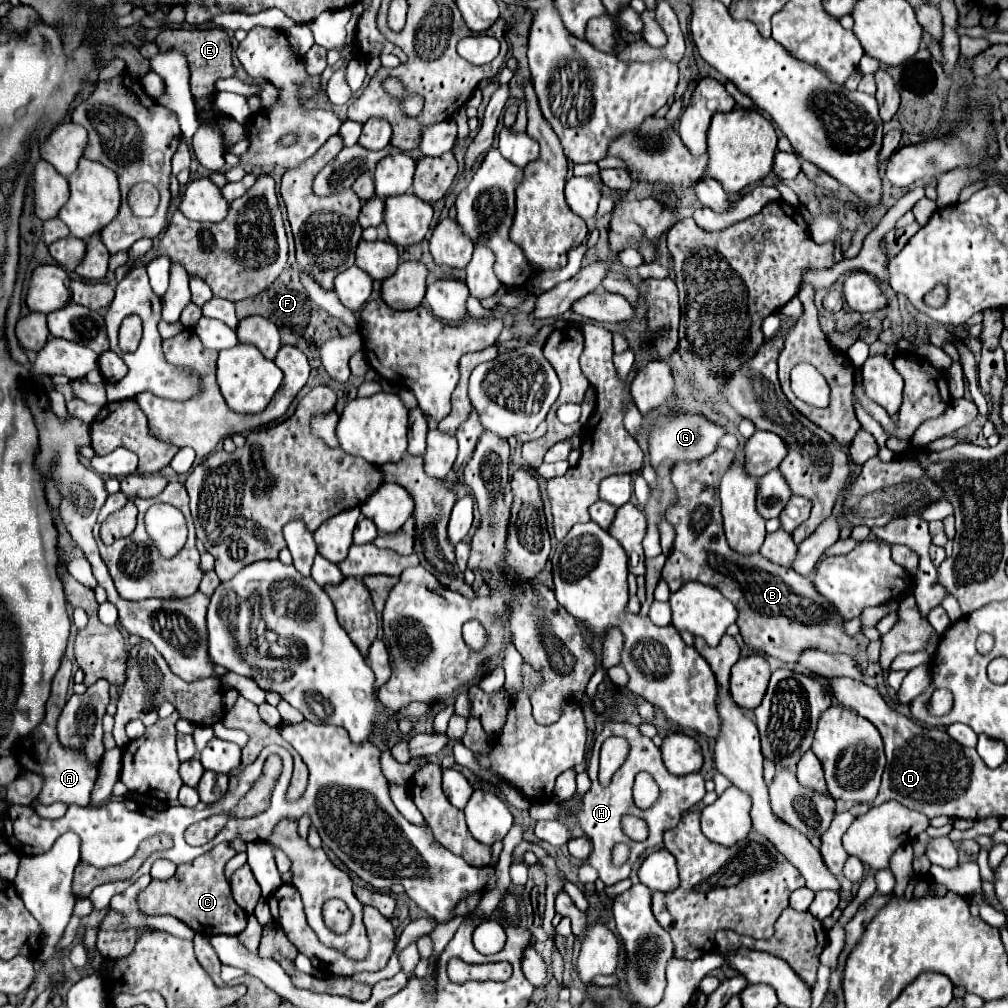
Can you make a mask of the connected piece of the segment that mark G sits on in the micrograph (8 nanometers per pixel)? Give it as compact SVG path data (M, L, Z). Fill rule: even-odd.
M694 414L662 416L662 418L658 418L658 426L650 430L650 458L652 458L652 466L658 472L658 490L652 490L652 498L650 498L648 506L644 508L646 518L648 518L648 532L646 532L646 538L642 542L646 558L654 558L654 556L660 554L658 520L660 520L660 514L664 514L666 508L676 498L676 494L672 490L672 482L670 482L670 470L672 470L672 466L676 462L680 462L680 460L698 460L698 458L704 458L704 456L712 454L716 450L716 442L722 436L724 436L724 430L720 426L714 426L714 424L706 422L700 416L694 416Z

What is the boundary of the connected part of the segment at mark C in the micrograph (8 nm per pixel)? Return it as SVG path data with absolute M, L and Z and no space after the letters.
M218 844L208 854L180 864L170 880L152 880L136 898L138 908L146 916L170 914L188 924L198 934L240 934L244 928L244 910L234 902L230 884L224 878L224 864L236 854L230 844Z

